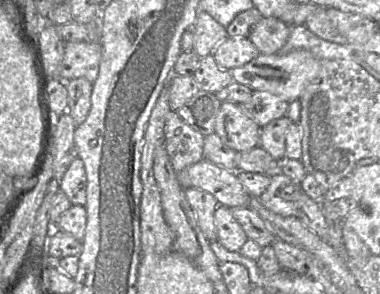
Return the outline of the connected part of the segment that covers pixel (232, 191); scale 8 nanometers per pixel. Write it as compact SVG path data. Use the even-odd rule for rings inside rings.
M205 158L176 173L176 177L184 189L192 187L212 194L218 205L249 207L252 196L241 184L237 173Z

